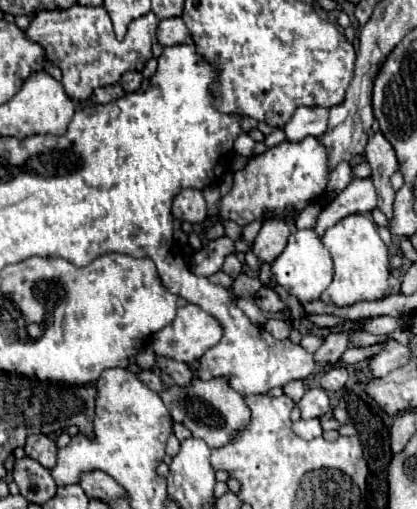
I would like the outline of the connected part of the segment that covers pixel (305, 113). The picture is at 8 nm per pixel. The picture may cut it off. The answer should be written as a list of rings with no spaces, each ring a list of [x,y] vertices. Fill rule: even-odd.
[[[298,108],[292,120],[284,126],[288,142],[300,142],[306,136],[320,138],[328,128],[328,110],[326,108]]]

